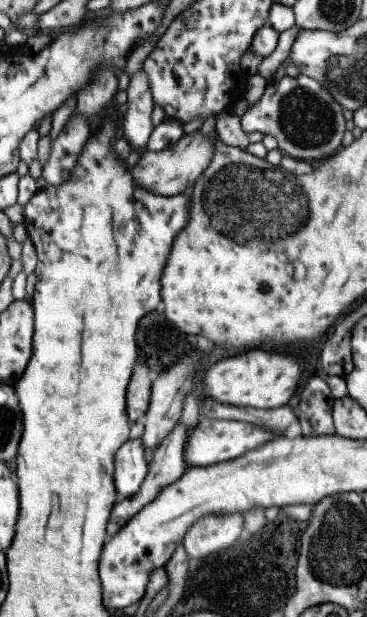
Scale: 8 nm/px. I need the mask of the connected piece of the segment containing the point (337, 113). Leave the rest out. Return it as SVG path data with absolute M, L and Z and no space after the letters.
M300 74L295 77L284 75L277 81L267 81L260 100L254 106L248 106L239 118L246 135L252 132L270 135L276 139L277 149L283 155L307 161L323 159L339 150L345 131L342 109L329 90L315 79Z

